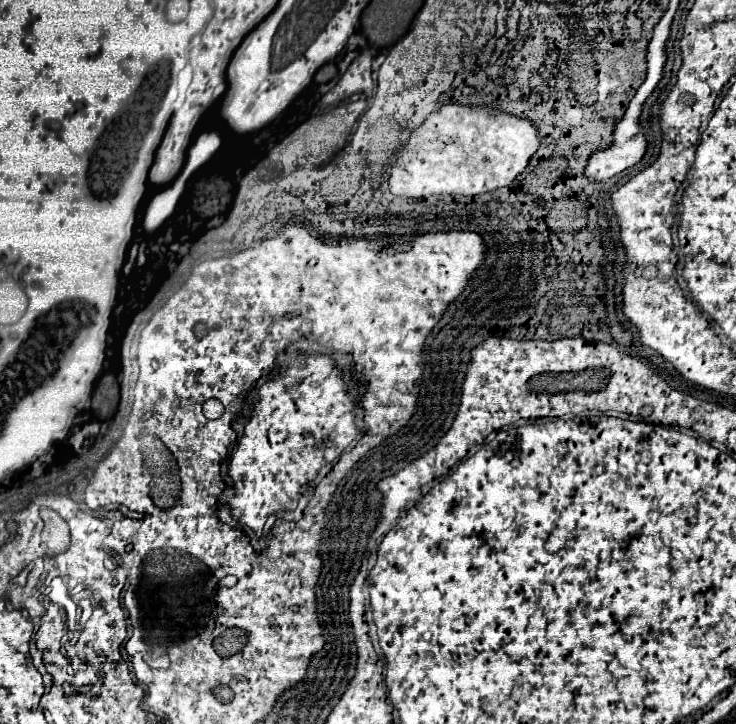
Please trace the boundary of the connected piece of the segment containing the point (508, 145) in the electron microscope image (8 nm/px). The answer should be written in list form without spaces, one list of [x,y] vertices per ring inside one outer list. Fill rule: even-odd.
[[[446,104],[412,132],[392,164],[390,192],[396,196],[424,198],[440,194],[476,196],[508,186],[540,146],[540,136],[530,120],[502,114],[496,108]]]

